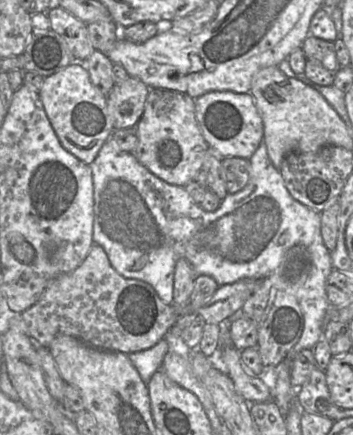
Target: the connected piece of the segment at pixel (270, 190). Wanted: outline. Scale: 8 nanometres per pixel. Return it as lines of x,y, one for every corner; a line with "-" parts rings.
108,139
90,164
94,187
93,241
104,249
112,267
121,276
150,284
167,305
173,304
175,266
180,258
187,259
197,275
211,276
221,286
245,278
266,278
277,270
292,246
305,245
311,254
312,268
305,284
297,292
297,299
304,315
304,330
298,343
275,368
273,400
286,417
301,388
295,386
295,390
292,385
292,361
300,351
313,349
323,338
328,310
331,307
326,283
334,268
331,252
326,247
321,233
321,213
292,197
280,170
269,158
264,139
250,158
250,163
251,177
245,188
237,193
229,193
216,211
208,212
191,199
184,186
175,186
163,181
144,167
132,152
122,151
113,139

